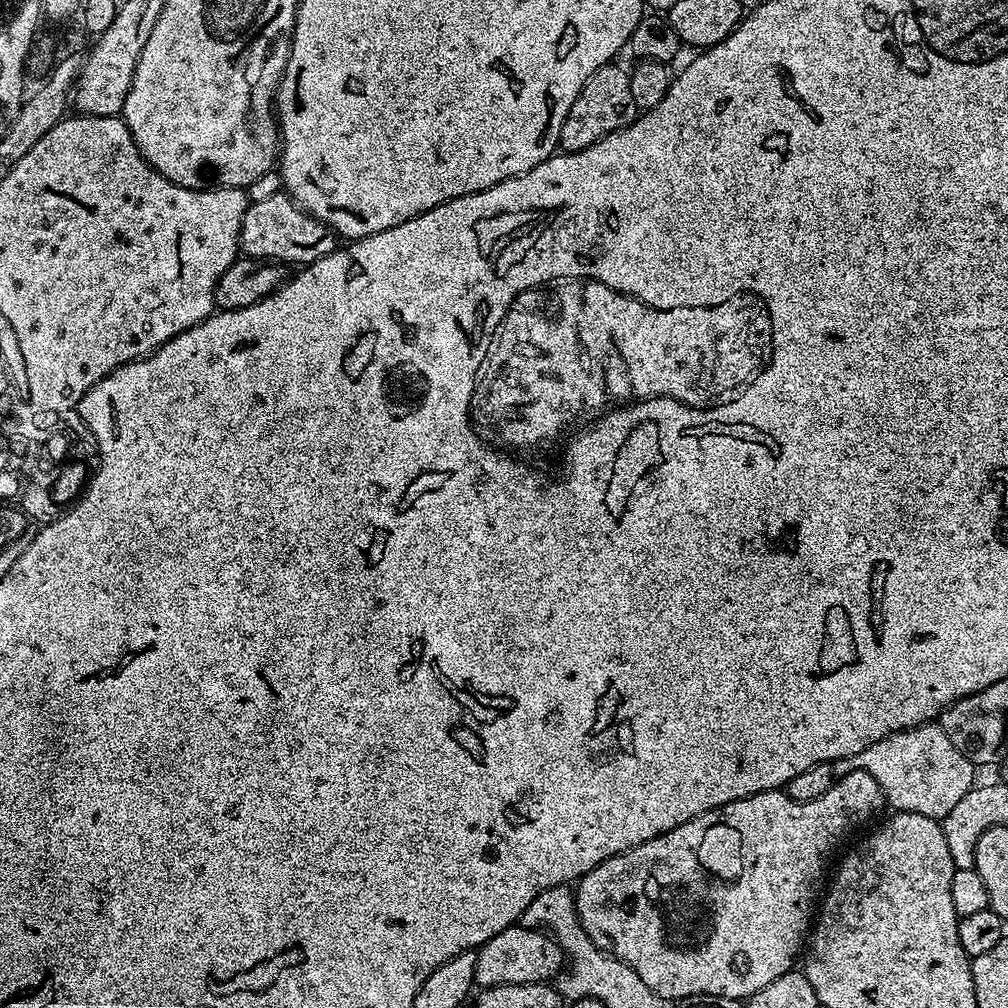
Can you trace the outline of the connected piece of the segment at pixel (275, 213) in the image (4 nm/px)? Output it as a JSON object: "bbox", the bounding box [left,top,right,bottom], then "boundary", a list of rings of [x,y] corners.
{"bbox":[240,191,337,266],"boundary":[[[283,191],[274,194],[274,198],[249,203],[242,218],[240,252],[254,260],[267,260],[281,266],[303,266],[312,264],[318,258],[326,258],[326,254],[333,252],[337,246],[336,233],[298,207],[292,197]]]}

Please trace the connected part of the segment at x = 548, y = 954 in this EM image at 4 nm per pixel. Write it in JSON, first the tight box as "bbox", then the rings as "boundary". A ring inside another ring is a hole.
{"bbox":[476,926,566,989],"boundary":[[[513,926],[494,934],[476,952],[476,984],[481,989],[502,986],[503,984],[538,984],[551,981],[560,975],[565,967],[566,957],[564,951],[556,945],[555,939],[547,932],[538,928],[522,928]]]}

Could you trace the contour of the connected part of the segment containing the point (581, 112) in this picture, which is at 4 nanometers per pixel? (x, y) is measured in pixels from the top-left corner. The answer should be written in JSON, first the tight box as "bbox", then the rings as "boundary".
{"bbox":[559,62,638,151],"boundary":[[[613,62],[594,70],[578,98],[574,98],[574,106],[570,106],[570,114],[566,114],[566,122],[560,131],[559,147],[563,151],[586,150],[586,146],[594,146],[594,142],[606,138],[606,134],[614,134],[636,120],[638,109],[630,91],[630,78],[618,65]]]}

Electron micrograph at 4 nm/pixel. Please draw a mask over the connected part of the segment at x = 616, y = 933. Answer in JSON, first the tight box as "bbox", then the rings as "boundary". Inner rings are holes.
{"bbox":[575,771,885,1002],"boundary":[[[854,771],[839,777],[822,798],[814,798],[814,802],[798,802],[788,796],[787,791],[759,792],[753,796],[747,796],[741,800],[730,802],[724,808],[715,808],[713,812],[707,812],[701,816],[695,816],[690,822],[682,822],[674,830],[664,832],[661,836],[650,838],[614,858],[606,858],[594,870],[590,870],[575,885],[576,913],[580,924],[584,927],[584,933],[604,952],[608,952],[614,958],[626,962],[650,990],[662,994],[662,998],[670,998],[674,1002],[687,1000],[693,996],[725,996],[731,1000],[747,1001],[762,986],[770,986],[774,978],[782,978],[782,974],[793,971],[795,962],[801,955],[806,944],[806,937],[814,924],[814,909],[818,904],[818,893],[821,891],[824,880],[824,867],[832,856],[832,848],[836,848],[843,842],[844,836],[852,832],[856,823],[864,824],[872,816],[872,811],[879,804],[885,803],[882,790],[870,774],[862,771]]]}

